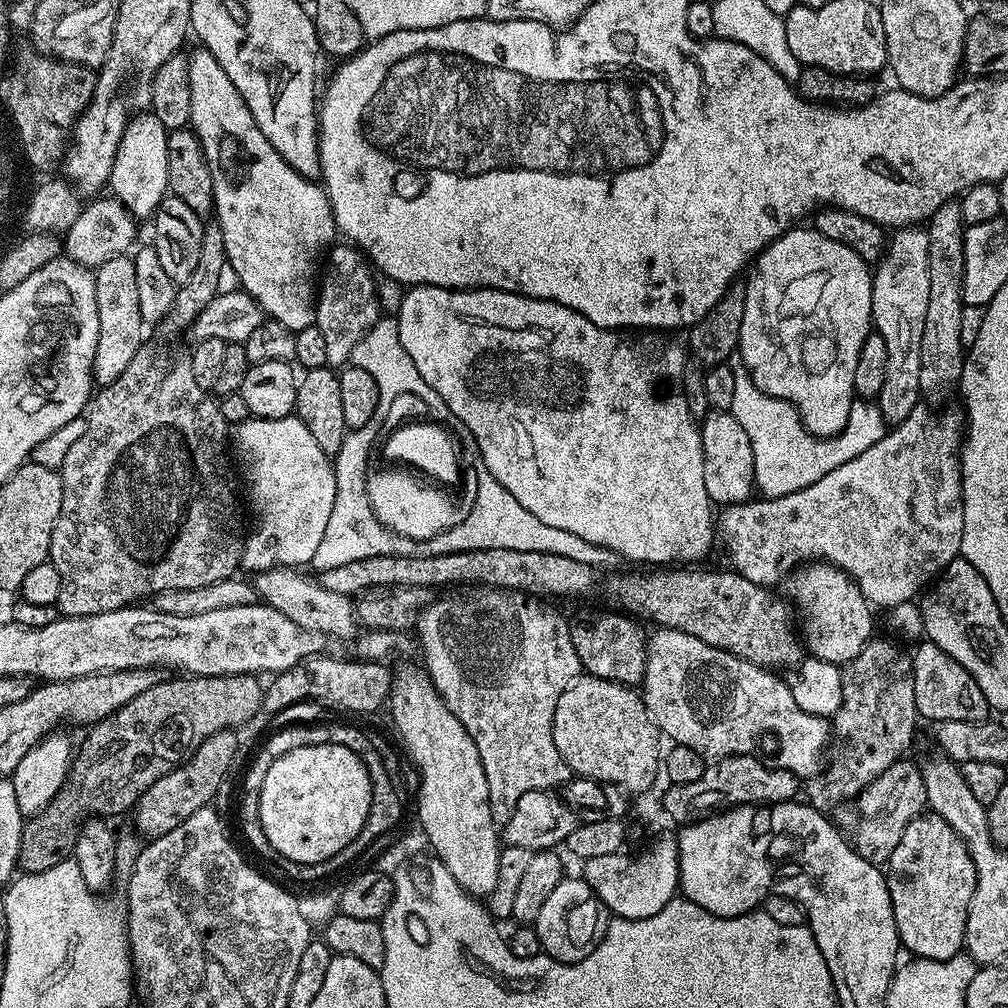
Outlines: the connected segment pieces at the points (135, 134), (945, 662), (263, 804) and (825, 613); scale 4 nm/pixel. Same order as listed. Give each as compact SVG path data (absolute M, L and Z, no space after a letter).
M145 110L135 114L123 132L118 152L111 166L108 186L115 199L123 202L124 207L137 219L148 219L155 213L157 205L164 199L168 189L166 142L168 129L162 126L156 115Z
M931 642L915 645L916 652L911 653L912 673L914 674L914 702L916 711L931 722L949 720L950 722L978 722L989 719L990 709L978 682L946 650Z
M315 744L290 750L278 758L266 773L260 791L260 818L262 828L270 845L284 860L294 863L312 864L324 862L343 850L347 843L358 837L358 832L370 814L372 783L362 758L346 746L337 744Z
M823 562L805 563L783 581L782 588L788 591L787 599L802 624L804 619L808 627L808 637L803 637L802 644L807 651L808 648L812 651L809 653L815 659L843 666L858 658L868 641L873 639L873 605L869 604L854 581L840 568Z

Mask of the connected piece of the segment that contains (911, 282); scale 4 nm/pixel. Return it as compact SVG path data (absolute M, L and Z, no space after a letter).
M923 227L901 228L891 233L883 255L872 272L872 322L874 330L886 342L886 382L878 397L880 415L885 425L901 424L921 403L922 393L918 382L918 369L922 367L922 330L926 326L926 305L930 302L930 258L928 233Z

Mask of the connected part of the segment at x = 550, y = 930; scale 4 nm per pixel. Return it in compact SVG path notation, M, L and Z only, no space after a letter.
M565 878L558 882L558 886L554 886L550 898L542 902L542 910L538 910L534 927L543 955L547 959L557 960L565 966L576 966L601 944L609 919L607 906L600 901L598 894L594 894L594 890L584 879Z

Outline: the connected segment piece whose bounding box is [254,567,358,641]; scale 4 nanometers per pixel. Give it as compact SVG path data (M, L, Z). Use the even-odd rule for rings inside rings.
M281 567L255 573L254 587L257 597L274 610L286 614L290 622L298 622L298 626L306 630L324 632L330 638L336 639L337 636L340 640L351 641L357 635L356 628L358 629L353 601L342 594L334 594L334 590L326 590L315 579L307 580L306 577L299 576L300 574L295 568Z

